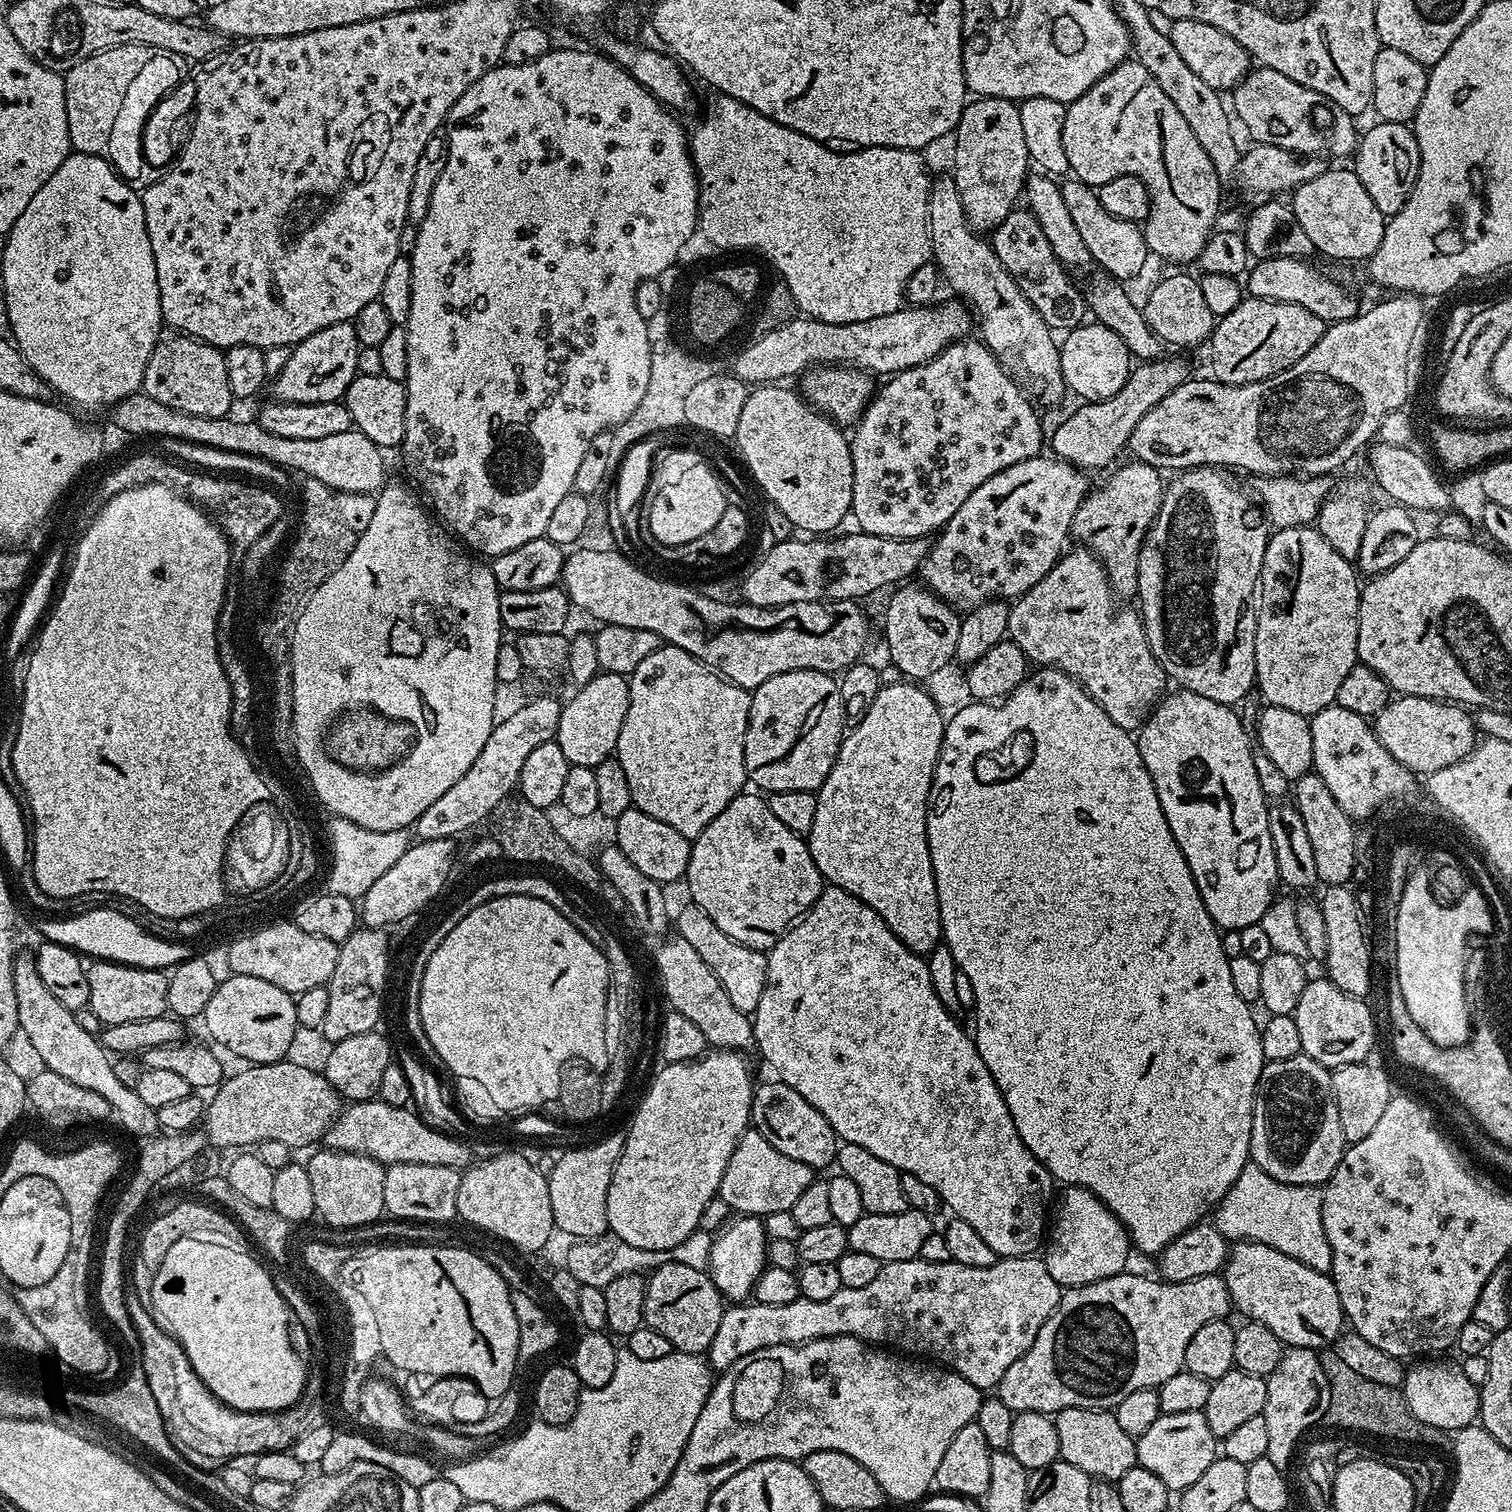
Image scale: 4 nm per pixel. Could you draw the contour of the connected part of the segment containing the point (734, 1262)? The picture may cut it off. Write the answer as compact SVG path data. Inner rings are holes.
M740 1216L715 1233L706 1271L725 1301L744 1302L753 1295L753 1288L770 1260L768 1247L770 1241L759 1216Z

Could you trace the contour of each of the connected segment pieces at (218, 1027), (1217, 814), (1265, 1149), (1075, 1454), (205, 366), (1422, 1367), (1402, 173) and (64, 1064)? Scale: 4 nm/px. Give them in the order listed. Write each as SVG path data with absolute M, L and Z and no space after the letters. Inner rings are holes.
M235 974L229 975L227 978L229 980L221 979L217 983L214 998L210 998L202 1017L202 1023L208 1027L209 1037L222 1042L230 1050L240 1054L242 1058L248 1058L253 1065L283 1061L287 1050L290 1049L290 1040L298 1027L295 999L289 993L278 990L278 986L270 986L270 982L262 982L262 978L250 978Z
M1183 690L1175 691L1169 691L1161 699L1151 716L1148 717L1148 721L1138 730L1138 743L1140 745L1140 753L1142 754L1142 762L1154 782L1154 790L1158 794L1158 802L1162 802L1162 814L1166 814L1166 822L1170 826L1170 834L1174 834L1174 842L1178 842L1178 846L1190 866L1190 874L1194 874L1194 882L1198 886L1198 894L1202 894L1202 902L1206 906L1210 918L1216 923L1217 929L1239 930L1251 924L1260 923L1262 914L1266 914L1266 910L1277 895L1276 886L1278 887L1275 850L1272 845L1270 826L1268 825L1269 805L1266 803L1266 797L1259 785L1258 774L1254 770L1254 758L1252 757L1254 740L1250 735L1249 729L1241 719L1241 713L1235 707L1222 702L1213 702L1210 698L1202 698L1202 694L1194 694L1193 692Z
M1303 1054L1285 1058L1283 1062L1267 1061L1256 1083L1256 1097L1252 1103L1252 1133L1248 1151L1251 1163L1257 1164L1278 1182L1294 1186L1323 1186L1344 1157L1345 1147L1342 1122L1338 1122L1338 1106L1332 1093L1331 1071Z
M1067 1408L1055 1413L1060 1459L1078 1466L1100 1482L1118 1482L1126 1470L1137 1467L1136 1440L1118 1426L1115 1411L1103 1408Z
M175 330L161 331L158 342L154 346L154 350L150 354L150 362L146 362L146 374L144 375L144 382L142 385L144 395L154 398L154 402L162 402L162 406L170 406L174 410L182 410L182 414L198 414L198 418L225 418L229 415L228 412L234 405L234 397L230 390L230 382L226 378L226 358L224 352L219 348L215 348L212 344L207 344L201 340L195 340L193 336L187 336L185 332L178 332Z
M1416 1362L1413 1368L1409 1367L1404 1373L1402 1391L1414 1418L1418 1422L1426 1422L1426 1426L1444 1429L1445 1433L1452 1434L1469 1424L1477 1423L1480 1414L1480 1390L1477 1384L1466 1378L1463 1367L1452 1364L1428 1364L1432 1362Z
M1376 122L1373 128L1365 132L1363 129L1354 153L1355 160L1354 170L1358 174L1358 182L1362 182L1374 206L1378 206L1386 218L1404 211L1406 198L1410 198L1410 190L1414 190L1420 165L1415 131L1408 124Z
M21 951L17 955L14 962L14 994L18 997L18 1022L19 1029L24 1031L30 1043L38 1050L39 1057L42 1058L45 1069L54 1074L62 1074L62 1078L67 1078L69 1082L75 1082L77 1086L83 1086L86 1090L94 1090L94 1094L102 1094L102 1098L106 1098L106 1102L110 1102L115 1119L120 1119L120 1124L132 1136L137 1138L147 1138L157 1135L160 1128L160 1117L157 1109L146 1106L146 1102L142 1102L142 1098L138 1098L135 1088L125 1086L118 1078L114 1078L113 1057L107 1048L100 1043L97 1037L86 1034L86 1030L82 1030L82 1026L78 1026L78 1018L76 1014L69 1010L66 1006L62 1006L62 1002L58 1002L58 998L54 998L54 994L50 994L50 990L46 990L46 985L42 982L42 974L38 974L38 966L36 965L36 957L31 951Z

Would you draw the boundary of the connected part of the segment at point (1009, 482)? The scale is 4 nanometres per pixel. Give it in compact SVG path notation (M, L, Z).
M1041 454L1018 462L1006 470L994 474L994 478L982 482L982 486L978 486L978 490L974 490L974 494L970 494L970 498L966 498L966 502L962 502L962 506L958 506L958 514L954 514L954 518L950 518L950 522L944 525L939 535L931 541L928 549L928 557L924 559L924 564L918 571L919 578L924 579L921 580L923 587L934 593L938 599L945 600L951 608L955 608L956 611L961 614L974 610L978 606L982 606L988 600L1008 602L1022 595L1022 593L1028 592L1055 566L1056 561L1060 559L1062 553L1065 551L1066 545L1064 545L1064 543L1070 540L1074 514L1078 510L1080 503L1084 500L1084 497L1087 496L1090 491L1088 476L1089 473L1087 471L1078 469L1064 460L1057 460L1051 455Z

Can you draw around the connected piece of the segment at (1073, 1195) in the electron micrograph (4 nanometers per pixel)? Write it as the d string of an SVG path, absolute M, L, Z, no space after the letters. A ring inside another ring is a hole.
M1067 1185L1050 1214L1050 1231L1044 1246L1044 1265L1062 1288L1088 1285L1117 1276L1125 1271L1130 1254L1131 1236L1107 1204L1080 1185Z

